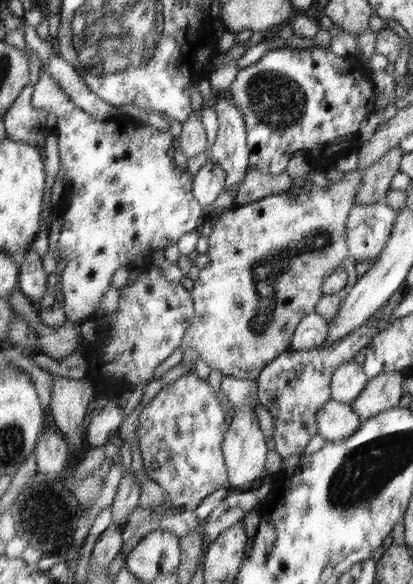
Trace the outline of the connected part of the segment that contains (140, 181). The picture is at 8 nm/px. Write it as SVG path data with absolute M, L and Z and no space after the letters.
M41 70L40 78L33 87L33 95L31 98L31 103L39 109L45 110L47 114L52 112L56 115L56 124L52 129L52 132L56 134L59 144L59 160L60 164L65 166L68 173L68 185L67 191L60 201L59 204L54 205L54 210L58 210L63 216L63 225L60 232L60 237L58 239L57 250L62 252L64 260L66 260L66 266L64 266L64 272L60 274L60 283L58 283L58 288L62 291L64 300L62 300L62 305L64 305L64 313L66 320L74 322L74 325L80 326L84 322L88 322L88 318L100 308L100 302L106 294L106 290L110 288L110 280L114 276L114 272L128 264L132 267L132 264L136 260L136 256L141 255L142 252L156 251L158 249L165 250L172 243L177 243L178 239L184 234L188 234L193 230L200 228L200 224L208 216L207 208L204 207L195 198L192 198L193 185L192 175L182 167L178 168L174 162L172 162L172 156L168 156L168 150L172 146L172 140L174 136L170 134L169 131L163 132L155 129L154 127L141 124L140 122L130 122L128 125L126 120L122 123L120 119L107 119L107 120L96 120L95 117L90 116L87 112L84 112L80 107L74 104L74 101L64 92L62 86L60 86L59 81L54 77L50 76L46 70Z

